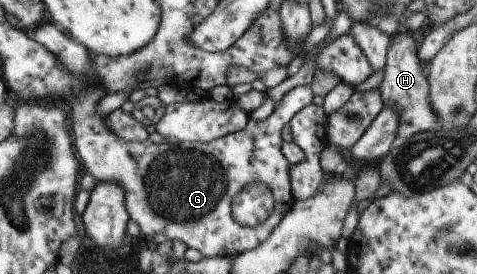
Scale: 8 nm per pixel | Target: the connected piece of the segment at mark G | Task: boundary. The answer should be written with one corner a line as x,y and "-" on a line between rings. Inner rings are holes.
50,17
33,30
33,38
53,52
75,74
85,80
83,88
74,99
70,99
73,113
73,127
78,154
86,165
87,171
95,176
97,181
116,181
125,189
125,203
131,220
140,226
141,233
150,239
156,234
164,234
168,240
182,239
188,248
197,249
203,257
235,257
249,250
258,248
268,240
272,231
280,224
283,216
289,213
296,204
291,184
291,164
283,151
282,132
290,120
312,102
315,92
311,85
299,85
288,91
280,100
275,111
264,121
249,120
248,126
240,132
213,140
209,143
202,141
164,142
156,144
152,140
128,143
123,141
112,129
107,127
105,116
94,114
96,104
106,95
101,87
93,82
91,74
91,56
88,48
72,40
67,30
58,26
-
256,182
268,183
275,194
275,210
271,217
257,227
241,225
233,215
233,200
243,191
244,187

